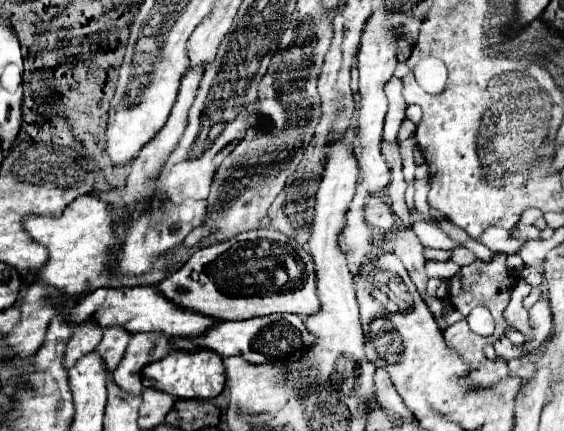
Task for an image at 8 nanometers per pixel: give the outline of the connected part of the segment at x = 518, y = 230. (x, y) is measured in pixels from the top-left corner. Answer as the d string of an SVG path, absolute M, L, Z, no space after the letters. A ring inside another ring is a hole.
M518 223L518 225L510 231L510 237L520 239L520 241L530 241L530 239L538 239L538 237L540 237L540 231L538 231L534 225Z

